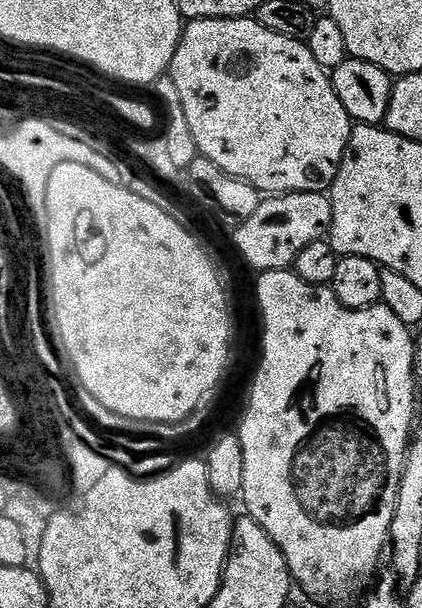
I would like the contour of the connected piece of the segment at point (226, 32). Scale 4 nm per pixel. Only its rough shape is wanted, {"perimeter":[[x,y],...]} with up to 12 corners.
{"perimeter":[[184,23],[197,153],[262,195],[333,187],[354,121],[308,44]]}

